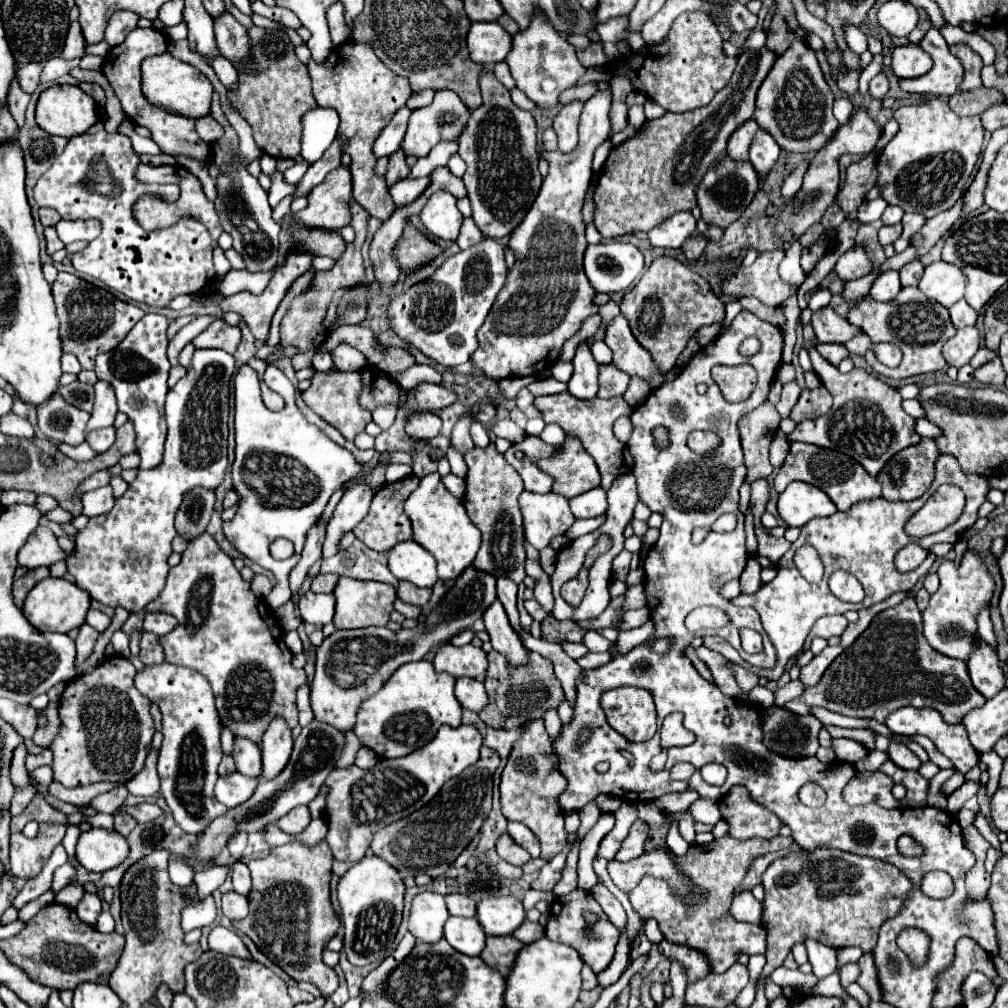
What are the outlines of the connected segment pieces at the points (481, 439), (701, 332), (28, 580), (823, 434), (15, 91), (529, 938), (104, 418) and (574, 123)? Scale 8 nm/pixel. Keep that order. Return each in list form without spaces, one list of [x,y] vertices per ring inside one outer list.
[[[476,421],[476,423],[472,425],[470,433],[472,433],[472,441],[474,441],[474,445],[476,445],[476,447],[486,447],[486,445],[490,443],[488,429],[486,429],[482,423],[478,423],[478,421]]]
[[[723,322],[715,323],[711,326],[701,327],[694,335],[695,340],[701,347],[706,346],[711,340],[713,340],[719,333]]]
[[[38,567],[38,569],[30,569],[26,575],[22,575],[20,579],[14,581],[14,601],[18,607],[24,605],[24,599],[28,595],[28,591],[42,579],[50,577],[50,569],[48,567]]]
[[[816,349],[810,351],[810,359],[822,385],[834,397],[834,405],[826,415],[814,421],[798,423],[794,433],[788,435],[790,441],[806,441],[820,447],[844,451],[846,455],[856,459],[872,477],[876,477],[878,471],[888,463],[888,459],[894,457],[898,451],[920,443],[922,437],[914,429],[916,419],[902,409],[902,397],[896,387],[864,369],[840,373],[838,367],[822,359]]]
[[[14,77],[12,83],[10,83],[10,97],[8,97],[8,109],[14,117],[14,121],[18,123],[18,127],[22,127],[24,123],[24,113],[26,113],[26,107],[28,107],[28,101],[30,101],[30,95],[24,93],[18,85],[18,79]]]
[[[524,921],[516,931],[514,931],[516,939],[522,939],[522,943],[534,943],[536,939],[544,937],[544,929],[540,923],[532,923],[532,921]]]
[[[98,381],[94,389],[96,389],[96,401],[94,401],[94,411],[90,415],[86,433],[94,429],[102,429],[102,427],[112,427],[114,417],[118,413],[118,407],[114,403],[114,389],[110,387],[110,383]]]
[[[574,101],[562,107],[562,111],[554,119],[554,131],[558,135],[558,151],[570,153],[578,145],[578,121],[584,103]]]

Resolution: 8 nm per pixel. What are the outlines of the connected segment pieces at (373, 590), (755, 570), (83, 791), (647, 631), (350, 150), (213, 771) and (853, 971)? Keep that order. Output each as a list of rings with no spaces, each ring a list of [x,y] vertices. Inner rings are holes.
[[[340,577],[338,587],[334,587],[336,597],[336,615],[334,625],[336,629],[358,629],[370,625],[386,625],[390,611],[394,611],[396,601],[396,587],[378,581],[354,581],[350,577]]]
[[[750,557],[742,577],[740,577],[740,587],[742,587],[742,593],[756,593],[760,587],[762,587],[762,581],[760,581],[760,571],[762,571],[762,565],[758,563],[756,557]]]
[[[58,781],[50,783],[50,793],[62,801],[74,803],[74,805],[86,805],[90,803],[96,795],[106,793],[110,789],[114,789],[116,785],[124,785],[124,783],[94,783],[94,785],[86,785],[86,787],[76,787],[76,789],[66,789],[62,787]]]
[[[649,619],[641,627],[621,631],[615,644],[618,654],[626,655],[633,648],[646,641],[653,632],[654,625],[651,619]]]
[[[346,41],[334,51],[330,51],[324,63],[316,63],[314,59],[308,61],[308,73],[312,77],[312,91],[322,107],[332,107],[340,115],[340,137],[346,139],[344,153],[352,157],[352,173],[354,173],[354,199],[360,203],[370,215],[386,221],[392,211],[394,203],[386,189],[384,177],[376,175],[376,157],[372,153],[374,139],[382,133],[382,129],[390,123],[392,115],[406,105],[408,97],[412,95],[410,83],[406,77],[394,75],[376,55],[370,43],[354,43]]]
[[[170,663],[146,667],[136,675],[136,687],[162,711],[164,741],[160,747],[158,775],[160,793],[166,799],[174,821],[188,833],[202,833],[206,825],[218,815],[226,813],[226,807],[214,799],[214,785],[218,779],[218,763],[222,759],[220,749],[220,717],[214,707],[214,695],[210,683],[194,669],[178,667]]]
[[[848,963],[848,965],[842,965],[838,969],[838,975],[840,975],[840,983],[842,987],[848,987],[852,981],[856,981],[858,977],[858,965],[856,963]]]

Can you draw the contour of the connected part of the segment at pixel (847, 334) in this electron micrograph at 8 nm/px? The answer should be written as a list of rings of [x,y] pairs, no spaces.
[[[826,307],[812,315],[812,327],[816,333],[818,343],[846,343],[856,333],[860,333],[858,327],[850,325],[844,317],[832,311],[832,307]]]

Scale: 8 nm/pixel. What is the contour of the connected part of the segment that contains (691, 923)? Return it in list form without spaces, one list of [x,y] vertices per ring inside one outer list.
[[[652,801],[638,803],[638,817],[648,823],[648,839],[644,851],[664,849],[678,865],[678,871],[682,871],[694,885],[694,895],[700,897],[696,903],[688,903],[684,897],[678,897],[672,893],[670,885],[664,883],[664,879],[656,879],[652,875],[646,875],[636,889],[630,891],[630,901],[636,913],[642,919],[654,917],[660,925],[660,931],[664,937],[672,943],[684,943],[690,947],[696,947],[704,951],[712,963],[712,971],[724,973],[728,967],[732,967],[738,961],[738,955],[756,955],[766,951],[766,929],[752,925],[752,923],[740,923],[730,915],[730,903],[734,899],[734,891],[740,887],[752,859],[758,855],[766,855],[770,851],[786,849],[794,843],[792,837],[772,837],[772,839],[732,839],[732,837],[720,837],[714,839],[708,845],[690,845],[688,853],[678,857],[674,855],[666,845],[666,833],[670,825],[666,823],[666,813],[662,813]]]

